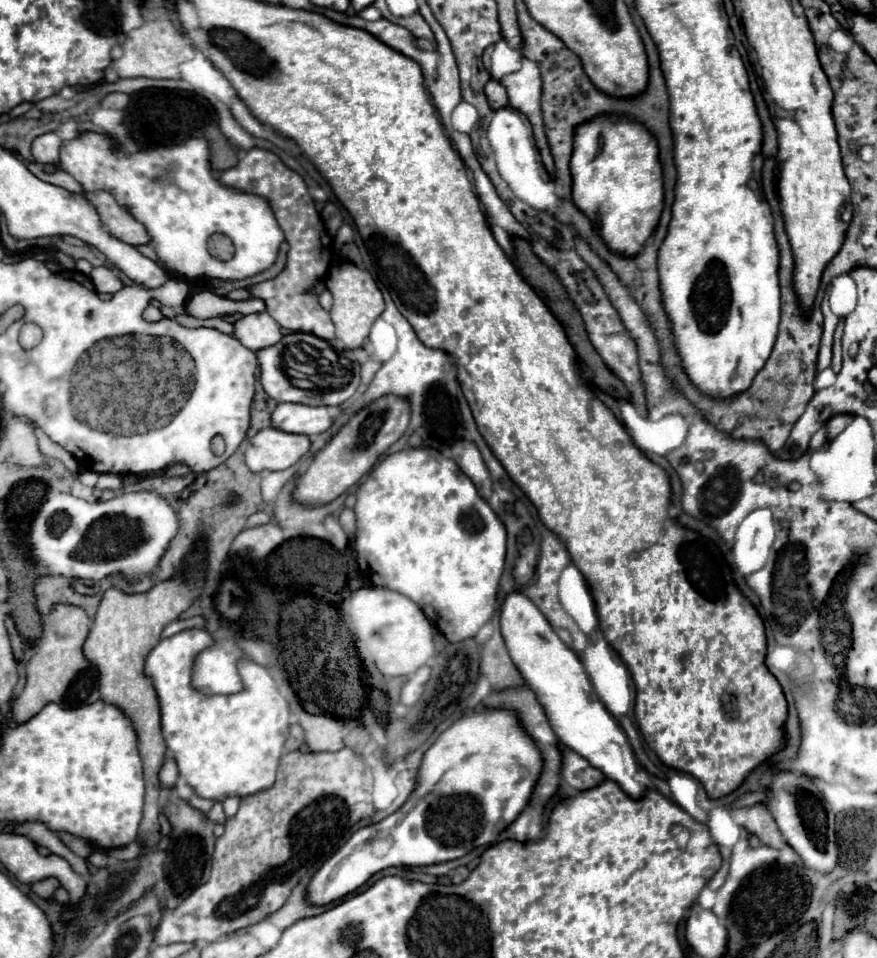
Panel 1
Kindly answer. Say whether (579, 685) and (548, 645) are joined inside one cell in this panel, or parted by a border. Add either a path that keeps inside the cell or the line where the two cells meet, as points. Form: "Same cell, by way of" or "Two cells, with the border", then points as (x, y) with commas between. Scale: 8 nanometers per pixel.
Same cell, by way of (558, 667)

